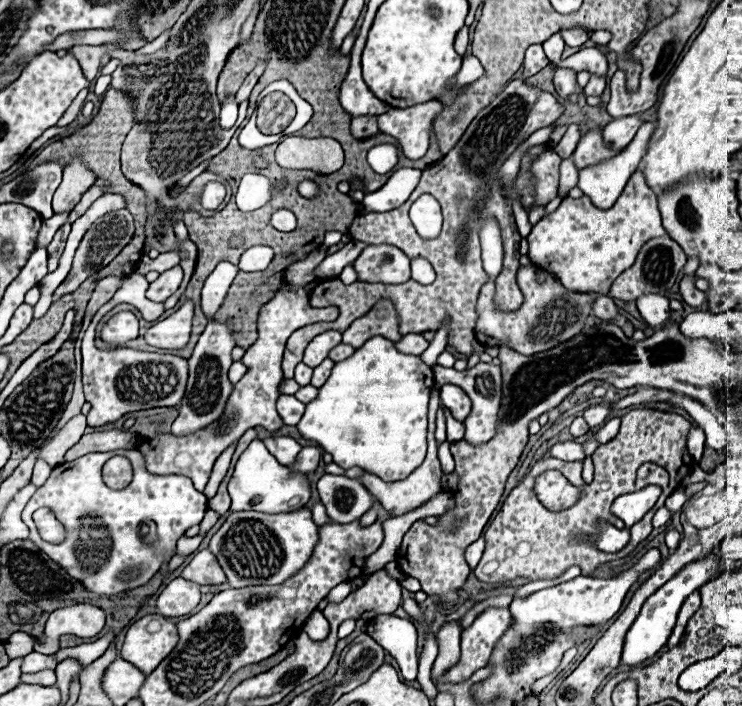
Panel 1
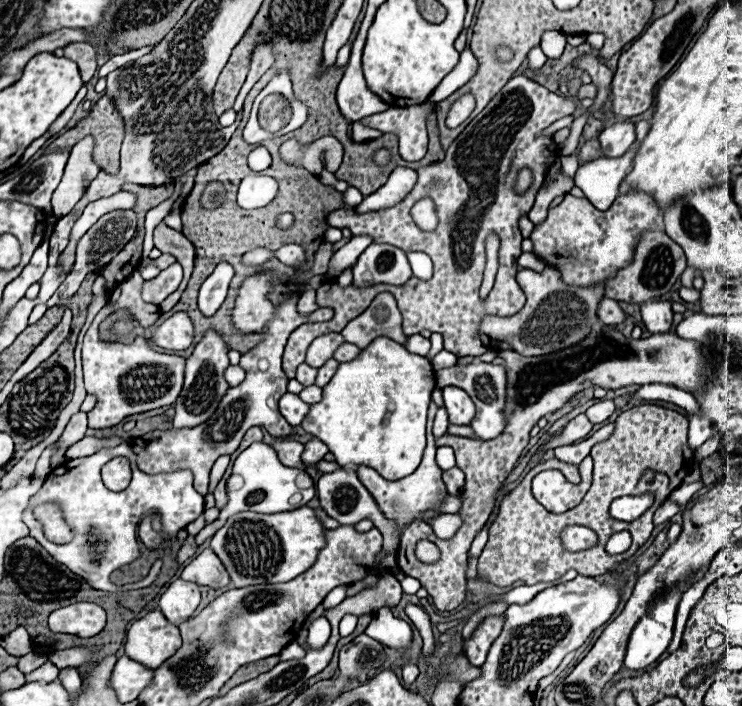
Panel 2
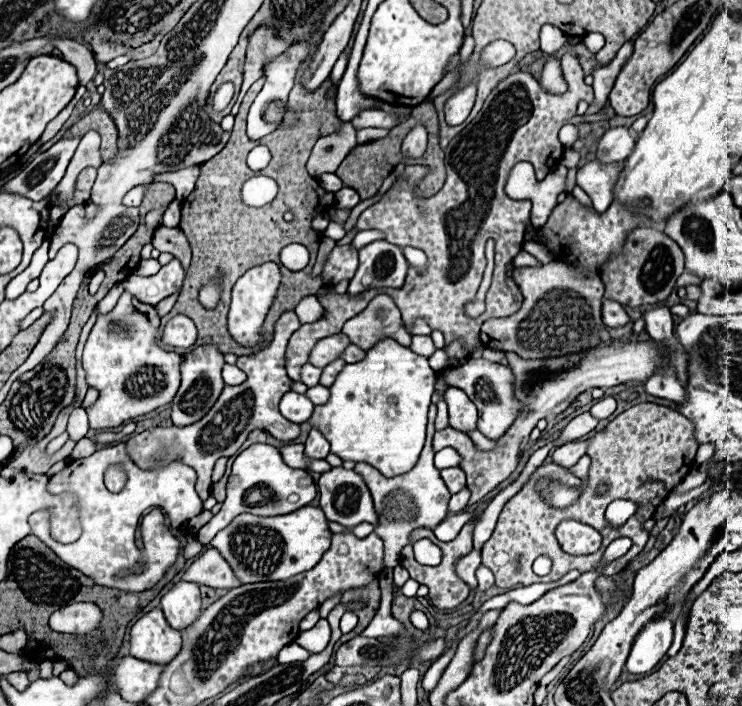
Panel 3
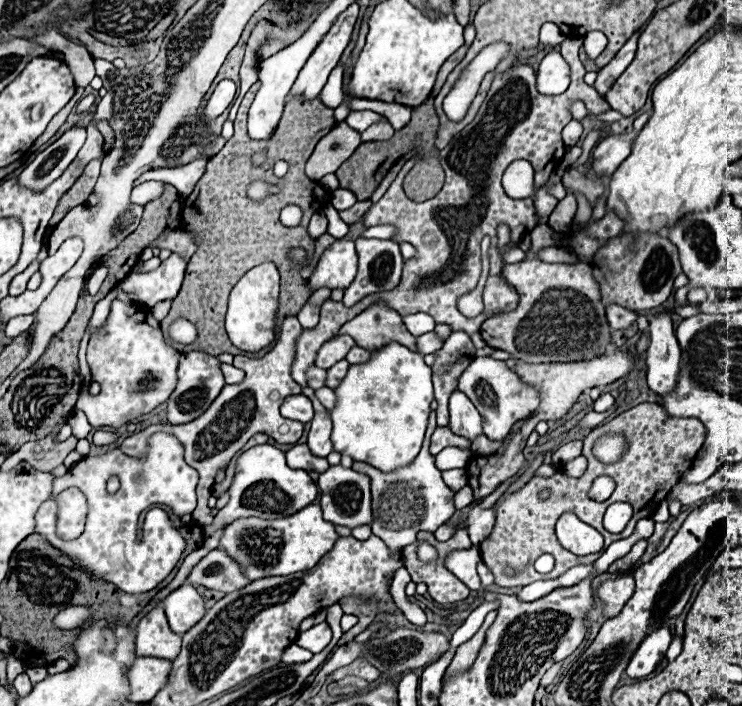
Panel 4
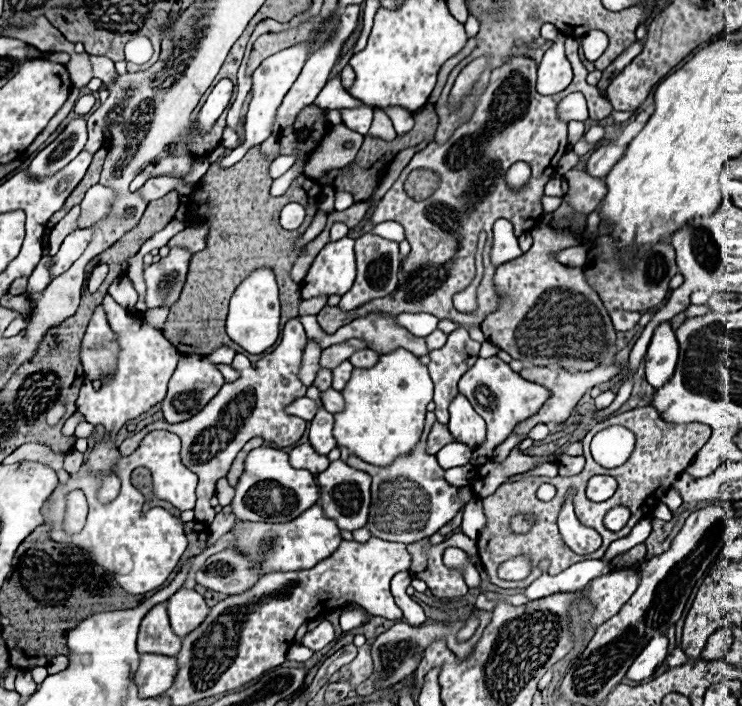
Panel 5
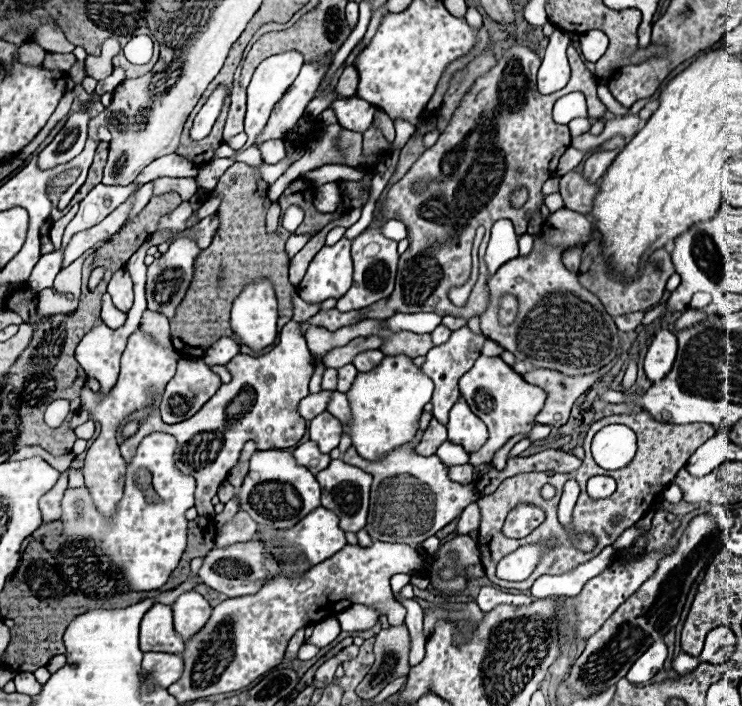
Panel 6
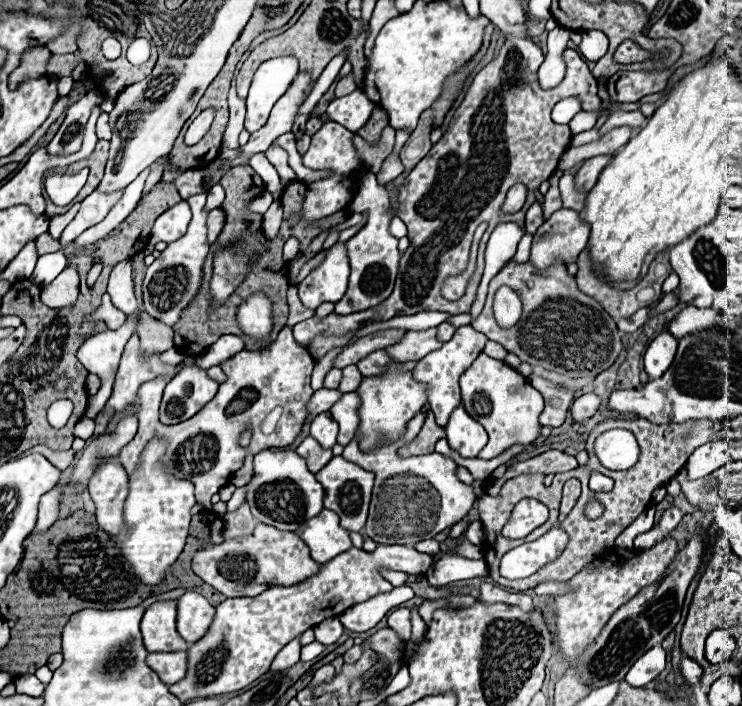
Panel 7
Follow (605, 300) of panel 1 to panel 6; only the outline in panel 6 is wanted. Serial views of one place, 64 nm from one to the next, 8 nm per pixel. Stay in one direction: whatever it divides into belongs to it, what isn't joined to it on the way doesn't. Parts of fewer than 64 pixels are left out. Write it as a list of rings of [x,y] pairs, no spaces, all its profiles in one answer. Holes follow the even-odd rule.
[[[630,312],[630,314],[624,314],[624,316],[616,316],[614,322],[616,322],[618,330],[632,332],[632,330],[636,330],[640,326],[642,316],[644,316],[644,312]]]

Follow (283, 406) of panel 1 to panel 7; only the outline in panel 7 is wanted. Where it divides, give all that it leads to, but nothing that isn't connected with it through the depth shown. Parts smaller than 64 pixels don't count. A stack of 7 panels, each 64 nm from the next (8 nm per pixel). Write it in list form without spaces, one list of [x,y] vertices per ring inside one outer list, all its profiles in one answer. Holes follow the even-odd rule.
[[[322,388],[322,390],[316,390],[312,394],[312,398],[306,402],[306,410],[308,410],[308,416],[318,416],[320,412],[326,412],[328,408],[332,408],[332,404],[342,396],[342,392],[338,390],[328,390],[328,388]]]

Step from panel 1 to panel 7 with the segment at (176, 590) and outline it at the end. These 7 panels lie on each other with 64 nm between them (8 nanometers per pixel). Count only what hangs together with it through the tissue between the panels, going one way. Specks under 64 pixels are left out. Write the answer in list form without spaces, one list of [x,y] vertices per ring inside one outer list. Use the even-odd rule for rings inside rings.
[[[186,592],[178,598],[178,616],[176,616],[176,628],[178,634],[192,644],[192,640],[198,640],[204,636],[204,630],[208,630],[208,624],[214,616],[214,606],[198,592]]]

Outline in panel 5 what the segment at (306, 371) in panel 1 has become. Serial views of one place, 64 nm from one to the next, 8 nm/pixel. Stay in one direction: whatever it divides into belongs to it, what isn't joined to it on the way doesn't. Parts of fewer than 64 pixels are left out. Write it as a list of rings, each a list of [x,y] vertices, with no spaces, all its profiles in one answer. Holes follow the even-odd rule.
[[[320,368],[316,372],[316,378],[314,378],[314,386],[318,390],[324,390],[324,388],[330,388],[332,384],[332,370],[326,370],[326,368]]]

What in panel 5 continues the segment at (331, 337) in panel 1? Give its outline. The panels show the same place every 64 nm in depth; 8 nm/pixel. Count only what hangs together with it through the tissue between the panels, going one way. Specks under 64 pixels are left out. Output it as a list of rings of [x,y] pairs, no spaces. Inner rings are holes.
[[[350,338],[342,344],[334,344],[334,346],[328,346],[322,350],[322,356],[320,356],[320,366],[322,368],[336,368],[336,364],[348,360],[348,356],[352,352],[356,352],[356,348],[366,348],[366,344],[362,340],[356,340],[356,338]]]

